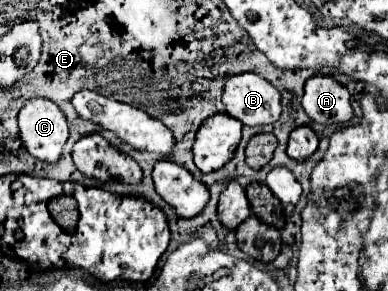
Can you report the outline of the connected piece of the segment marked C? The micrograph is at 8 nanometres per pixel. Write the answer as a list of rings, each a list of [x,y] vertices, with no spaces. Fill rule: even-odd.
[[[47,98],[27,100],[19,112],[21,140],[27,152],[43,162],[55,164],[67,142],[67,118]]]

